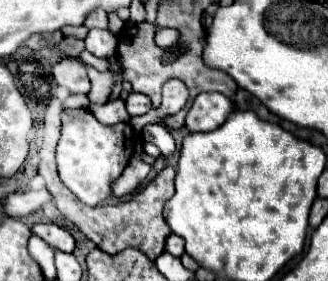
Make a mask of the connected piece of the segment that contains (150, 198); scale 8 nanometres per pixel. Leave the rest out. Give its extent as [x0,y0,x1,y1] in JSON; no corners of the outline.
[38,160,176,262]

